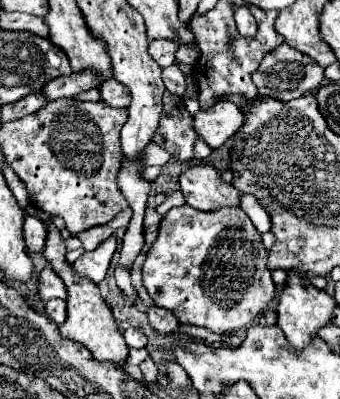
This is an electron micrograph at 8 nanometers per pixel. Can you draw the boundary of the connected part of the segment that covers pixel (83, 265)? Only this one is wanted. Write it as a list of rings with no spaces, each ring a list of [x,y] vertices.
[[[108,237],[92,253],[84,253],[80,259],[76,259],[72,263],[72,269],[94,283],[100,283],[106,277],[114,251],[116,251],[116,237]]]

